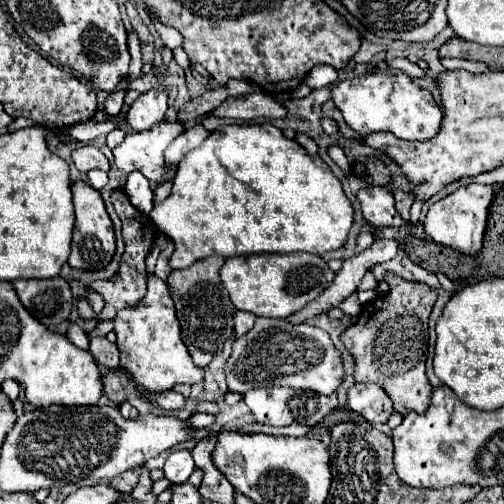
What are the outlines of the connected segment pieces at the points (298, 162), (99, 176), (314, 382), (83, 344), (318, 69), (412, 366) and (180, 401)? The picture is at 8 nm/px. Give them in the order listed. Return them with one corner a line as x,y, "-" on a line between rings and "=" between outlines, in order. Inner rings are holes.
231,124
223,132
211,132
197,150
187,152
179,162
171,196
153,208
151,218
175,244
171,266
189,268
193,262
213,254
225,258
265,252
325,254
345,244
353,224
353,208
327,164
315,162
305,148
285,138
279,128
273,124
=
91,170
87,175
90,180
91,186
96,190
100,190
108,183
108,174
101,170
=
257,316
255,326
241,338
235,338
233,352
225,362
225,378
231,392
249,392
255,388
289,386
317,394
333,394
343,378
341,354
335,350
329,334
309,324
289,324
279,318
=
69,322
69,328
67,328
67,334
65,334
71,342
75,342
79,348
87,350
89,348
89,338
85,334
85,330
77,324
77,322
=
315,66
309,72
309,86
311,88
323,88
337,80
337,70
331,66
=
387,272
383,280
389,284
389,292
379,294
373,304
363,306
359,320
341,334
341,342
355,358
355,382
379,384
393,400
393,408
399,414
407,414
407,410
421,414
427,410
433,392
425,376
425,358
427,322
437,300
437,292
427,284
409,282
393,272
-
379,304
381,308
377,308
=
161,392
161,394
149,394
147,400
155,406
161,406
163,410
181,410
185,408
185,398
179,392

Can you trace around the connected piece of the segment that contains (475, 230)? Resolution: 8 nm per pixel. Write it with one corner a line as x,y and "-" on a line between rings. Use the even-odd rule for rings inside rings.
467,184
435,202
423,220
425,232
441,246
449,246
463,254
477,254
483,244
483,234
489,220
489,206
499,184

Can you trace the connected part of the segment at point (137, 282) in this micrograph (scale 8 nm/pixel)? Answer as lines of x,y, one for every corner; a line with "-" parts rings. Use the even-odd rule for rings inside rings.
119,188
113,190
113,194
111,194
111,202
113,202
113,206
115,206
115,210
117,210
117,214
119,214
119,218
121,218
121,222
123,222
125,252
123,252
123,256
121,256
119,270
117,270
117,274
111,276
109,280
93,282
93,284
89,286
91,290
99,292
99,294
105,298
105,308
103,308
101,314
95,314
85,298
81,298
81,300
77,302
77,312
79,312
81,318
93,318
93,320
99,320
99,322
101,322
101,320
113,320
115,314
117,314
119,310
123,310
123,308
131,308
131,306
137,306
137,304
141,302
141,298
145,296
145,290
147,290
145,258
147,258
149,250
153,248
153,240
155,240
155,236
157,236
153,222
151,222
145,214
137,212
137,208
133,208
133,204
129,202
129,198
127,198

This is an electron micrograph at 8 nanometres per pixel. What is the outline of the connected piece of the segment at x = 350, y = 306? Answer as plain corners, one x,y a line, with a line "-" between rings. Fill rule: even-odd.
354,292
348,298
343,300
343,302
339,302
339,304
337,304
337,308
339,308
339,310
343,310
345,314
349,314
349,316
357,316
362,309
362,305
358,300
357,292

